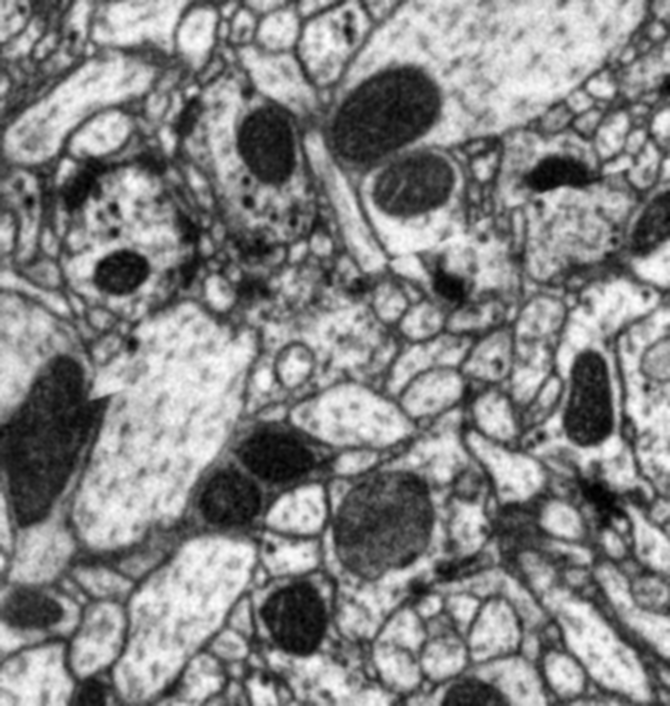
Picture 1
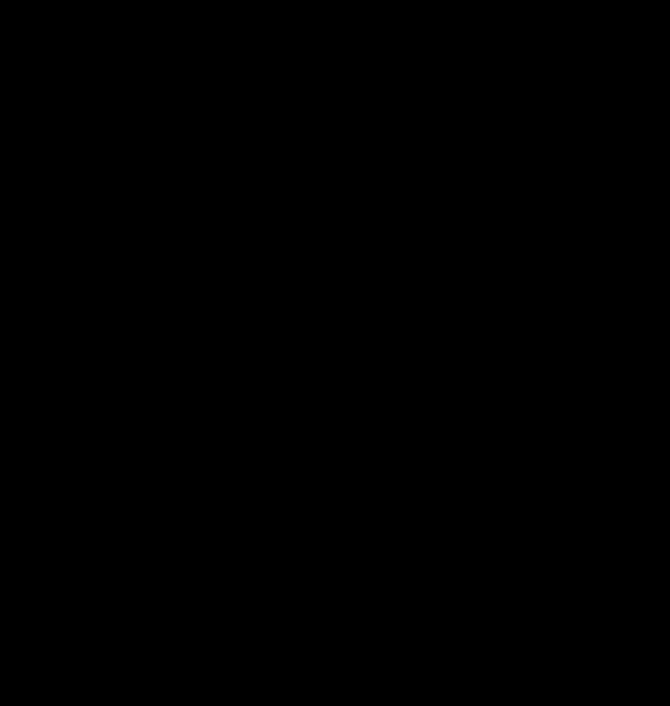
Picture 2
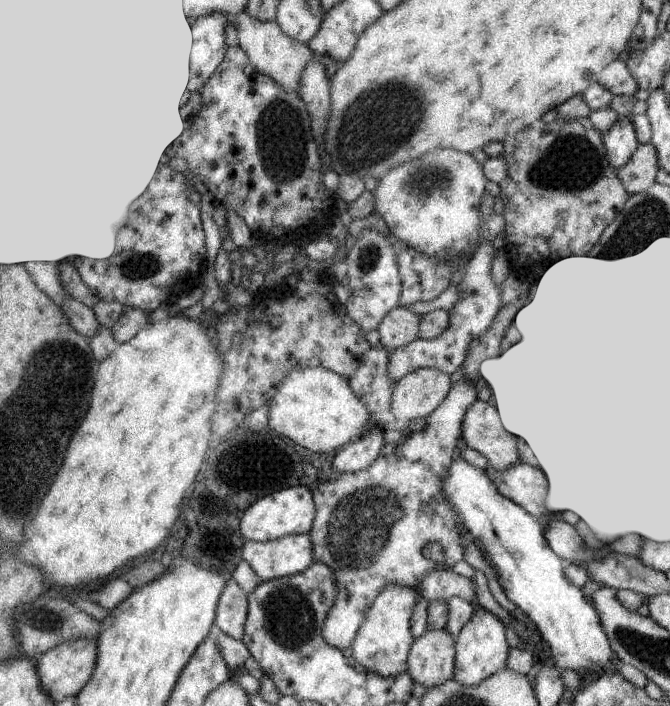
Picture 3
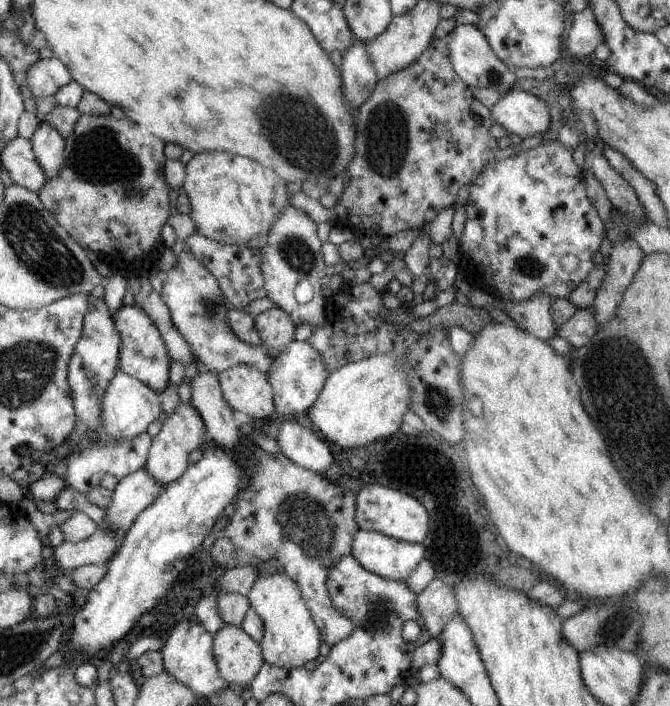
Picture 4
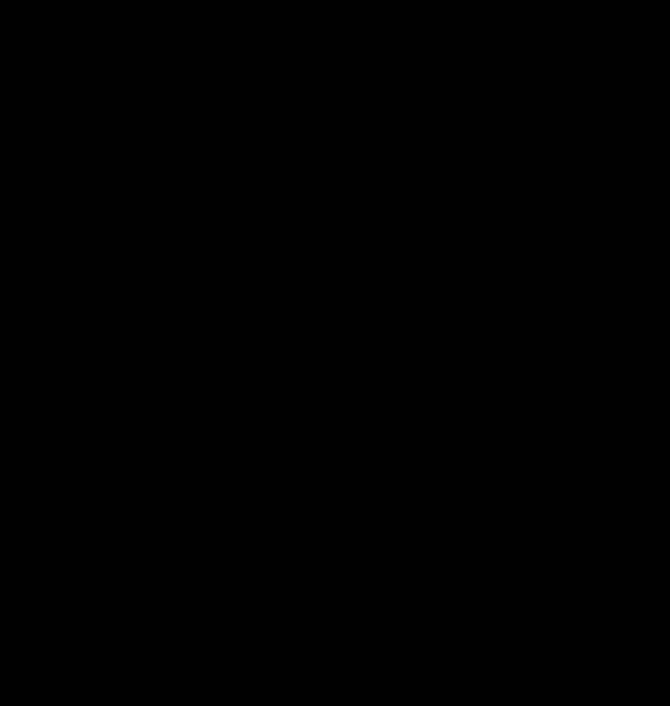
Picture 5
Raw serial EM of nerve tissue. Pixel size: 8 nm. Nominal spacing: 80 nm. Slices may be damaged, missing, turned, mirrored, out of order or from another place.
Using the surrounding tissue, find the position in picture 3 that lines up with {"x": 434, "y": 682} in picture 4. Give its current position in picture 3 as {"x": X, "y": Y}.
{"x": 235, "y": 682}

